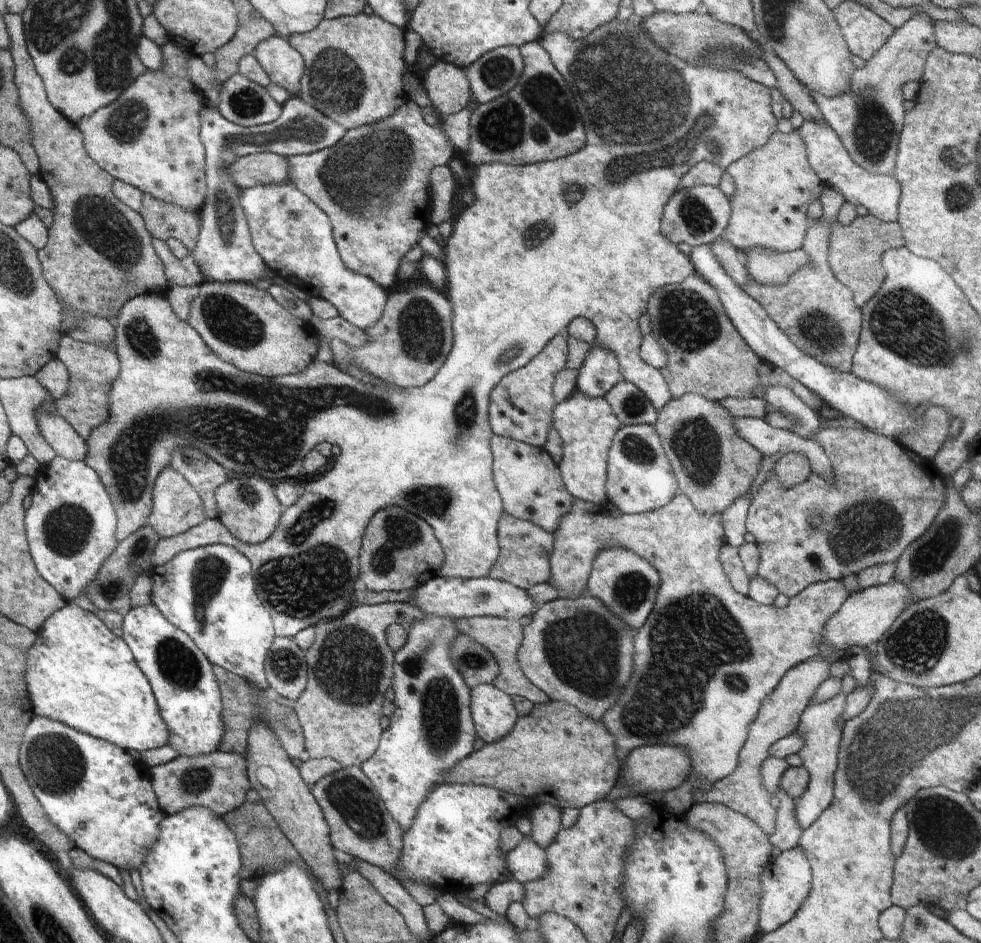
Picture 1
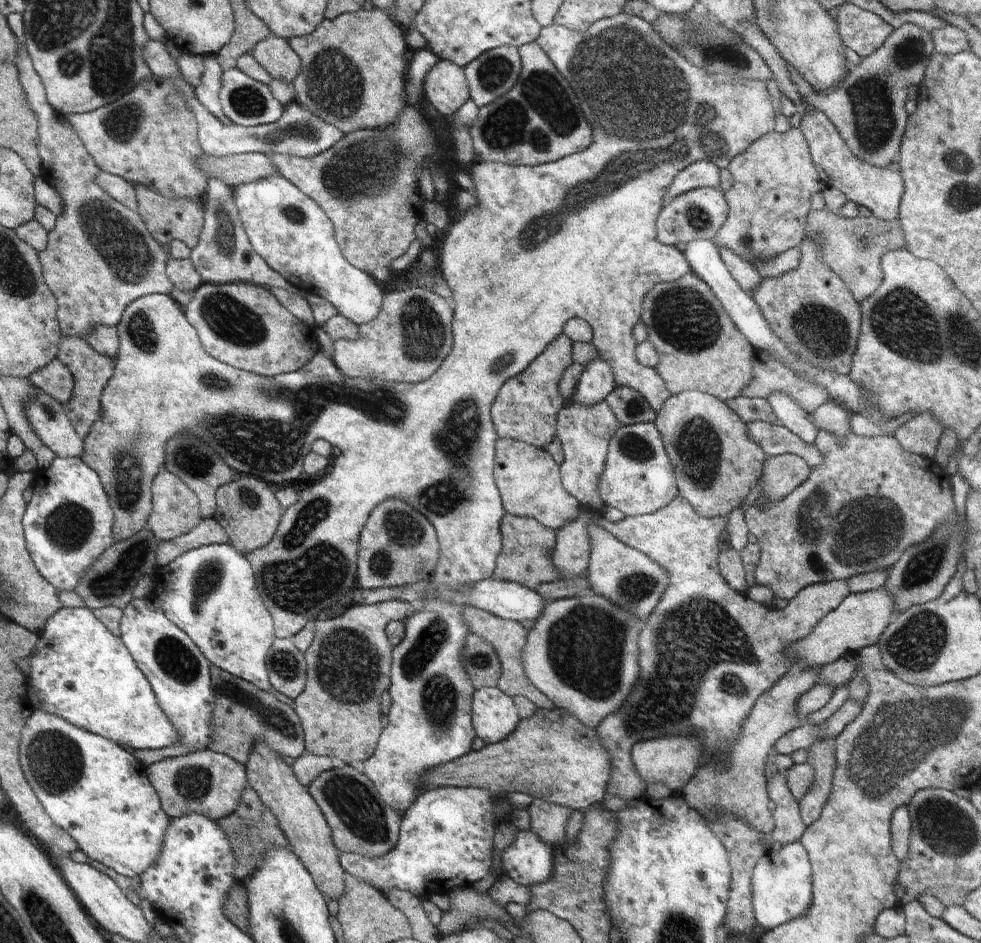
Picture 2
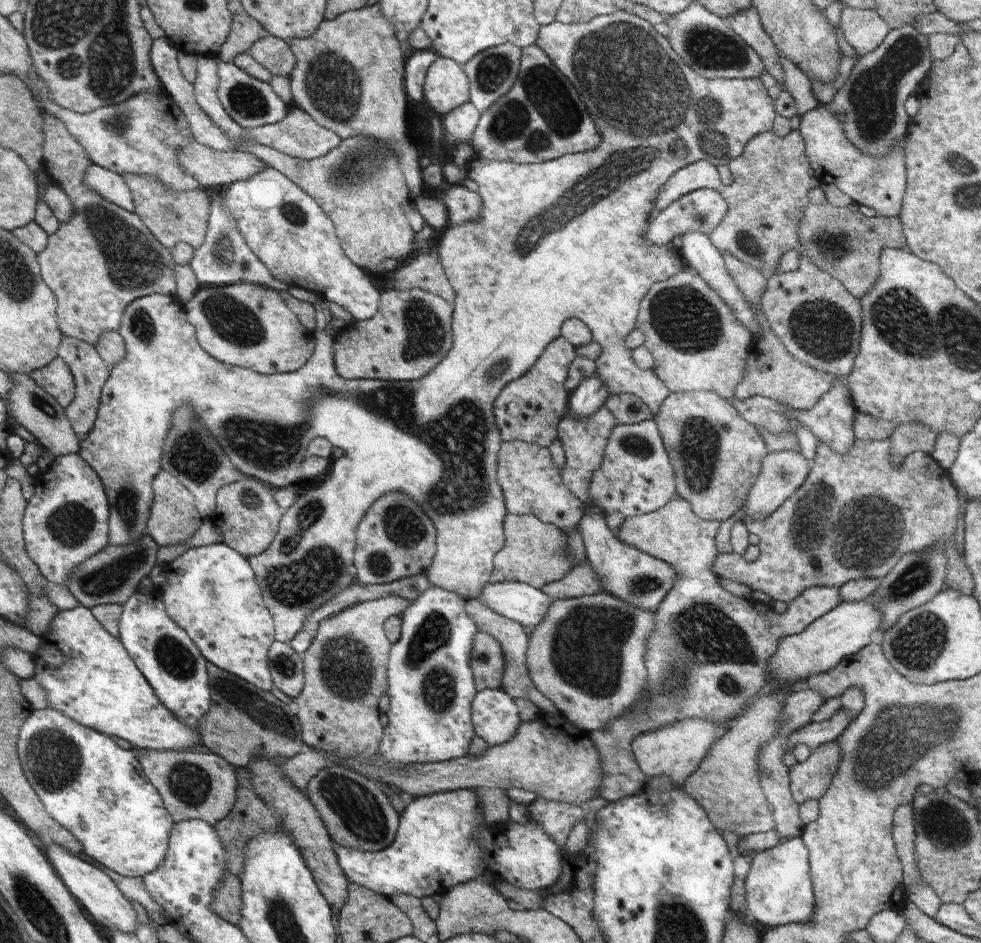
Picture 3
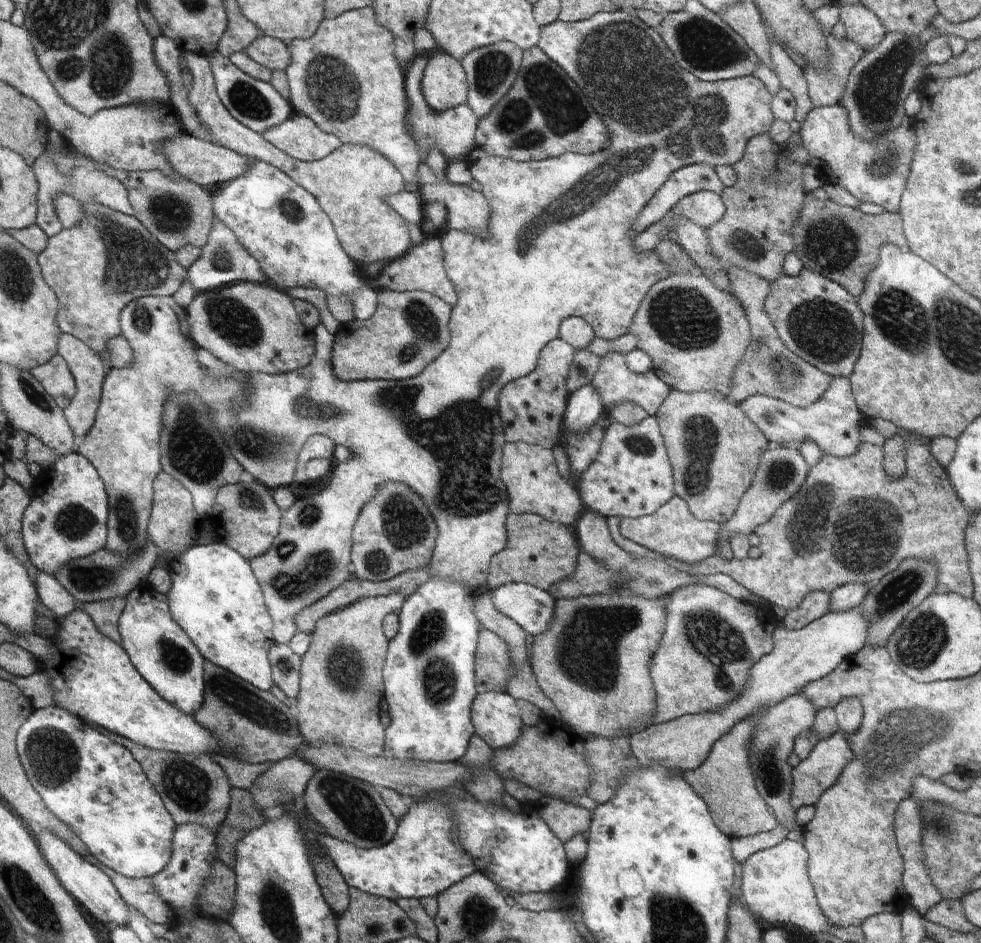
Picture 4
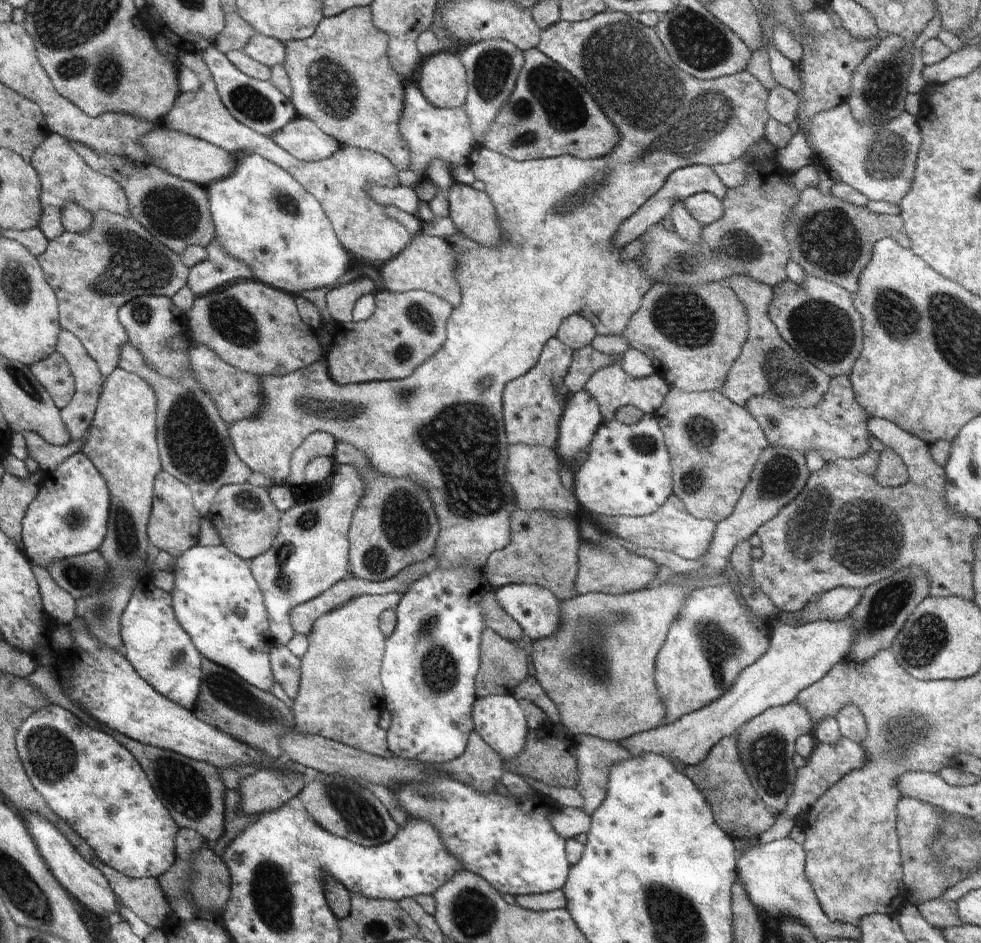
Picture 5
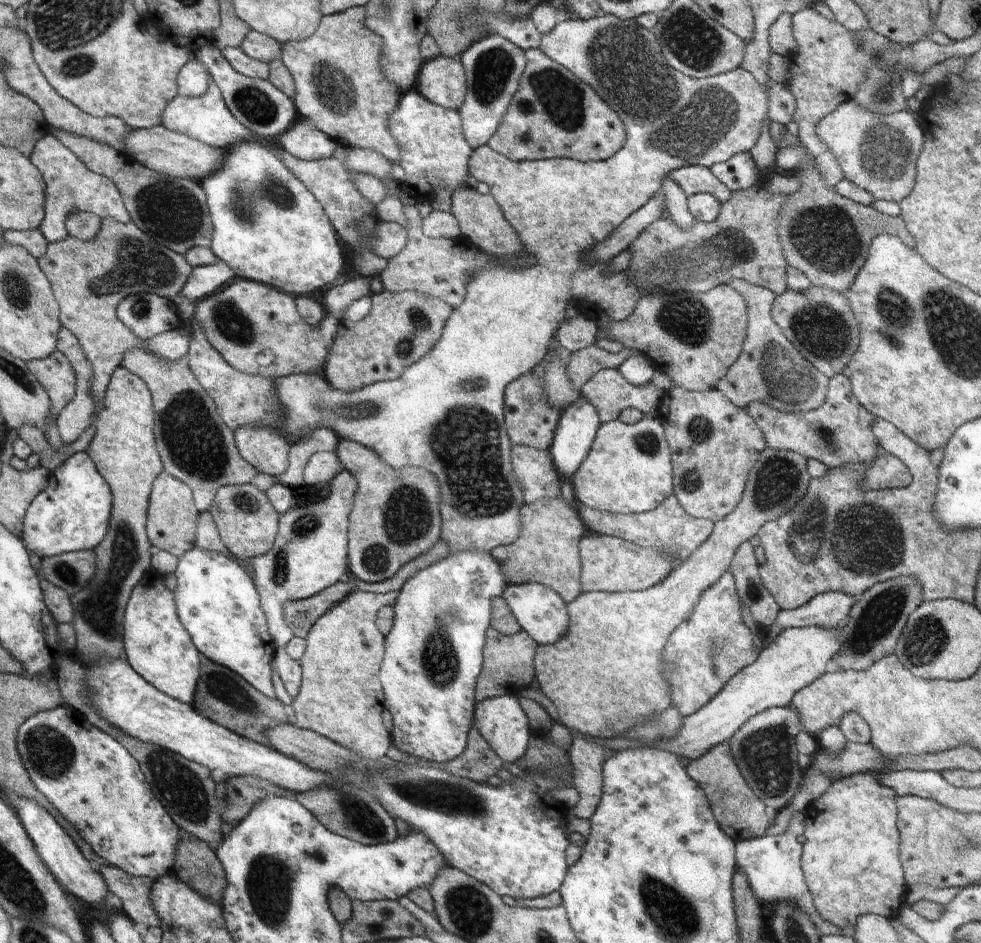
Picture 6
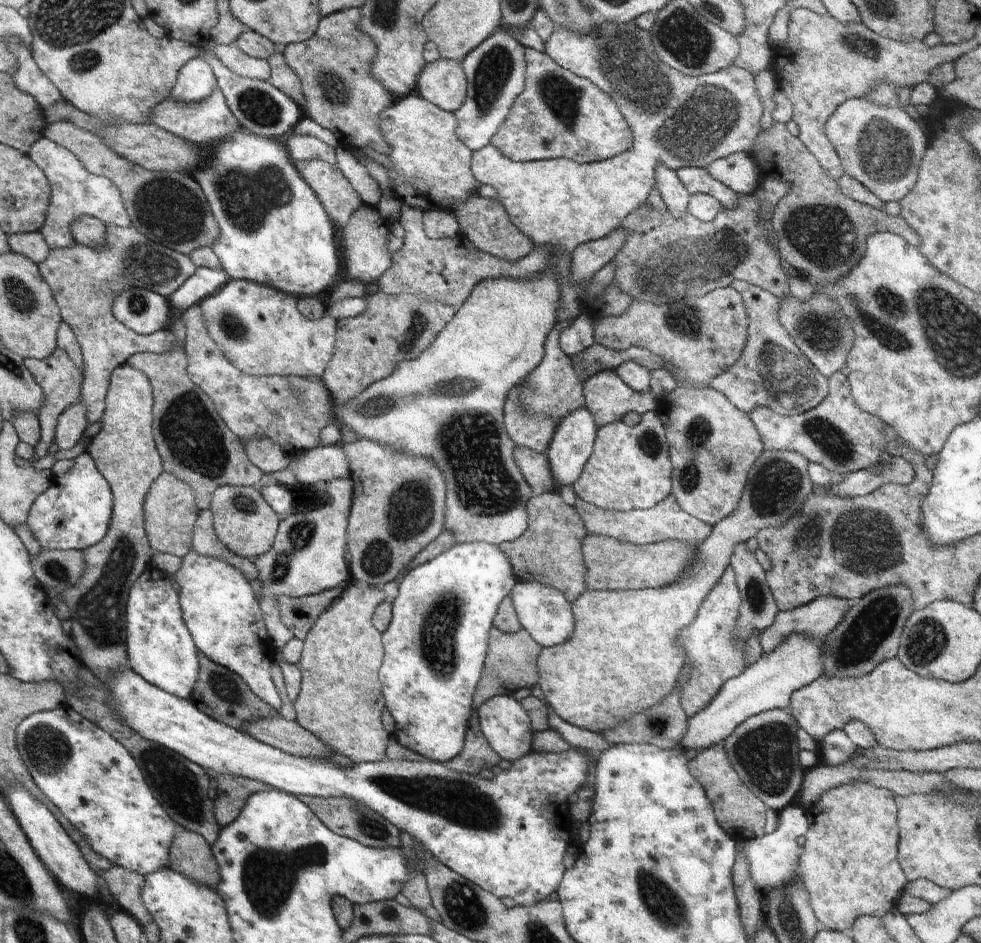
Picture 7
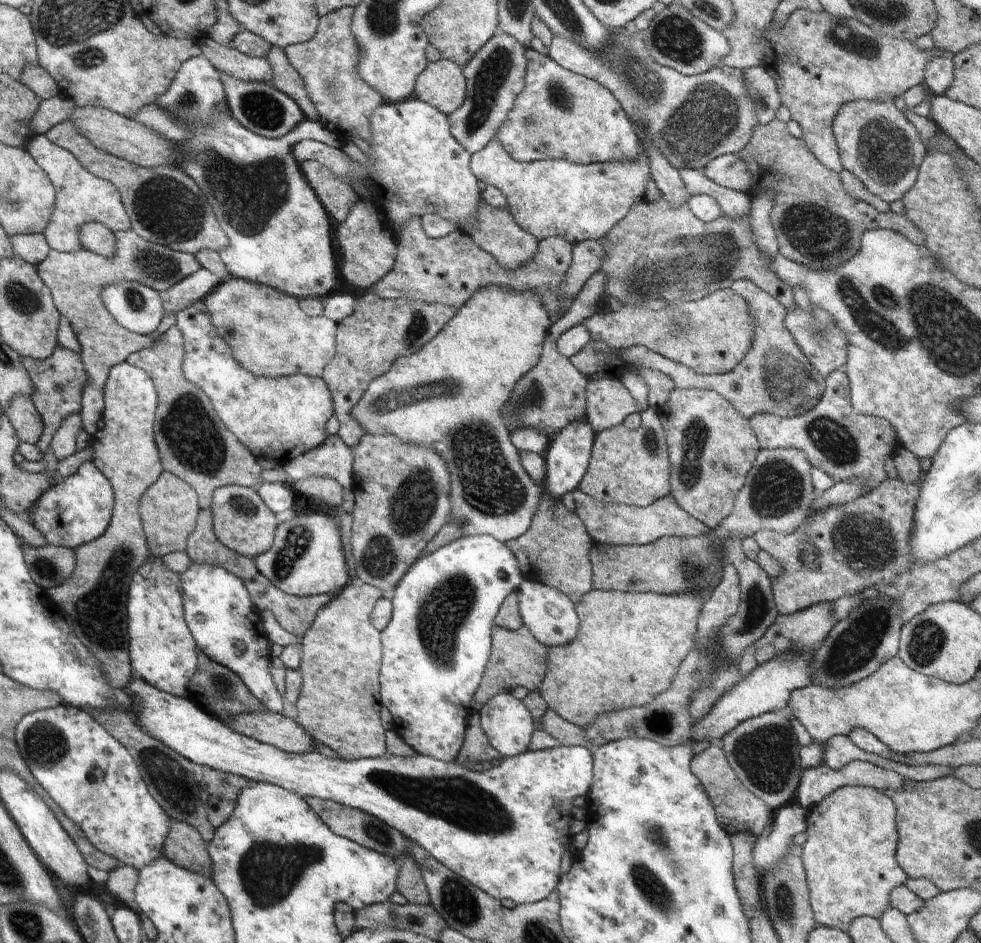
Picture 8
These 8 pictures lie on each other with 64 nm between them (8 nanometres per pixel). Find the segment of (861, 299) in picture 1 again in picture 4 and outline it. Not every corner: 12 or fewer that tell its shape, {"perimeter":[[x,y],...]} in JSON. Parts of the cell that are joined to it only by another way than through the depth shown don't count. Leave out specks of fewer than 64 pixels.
{"perimeter":[[806,194],[791,228],[804,267],[858,298],[902,217]]}

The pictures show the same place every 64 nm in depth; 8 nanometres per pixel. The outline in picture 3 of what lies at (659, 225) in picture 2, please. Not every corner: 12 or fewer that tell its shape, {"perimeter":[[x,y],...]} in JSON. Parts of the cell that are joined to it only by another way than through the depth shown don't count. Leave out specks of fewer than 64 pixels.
{"perimeter":[[698,189],[651,216],[652,244],[723,221],[727,204],[714,189]]}

